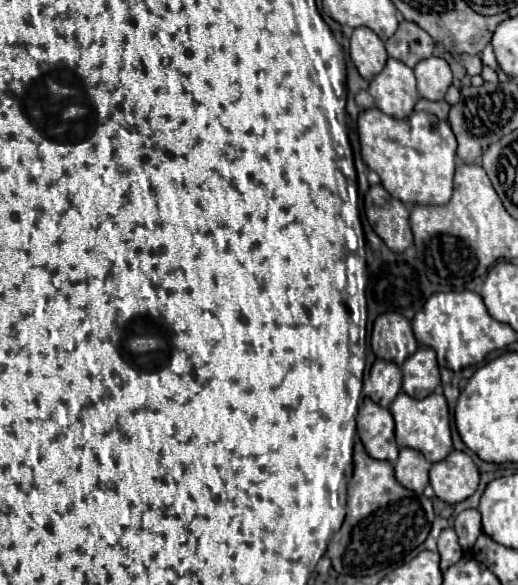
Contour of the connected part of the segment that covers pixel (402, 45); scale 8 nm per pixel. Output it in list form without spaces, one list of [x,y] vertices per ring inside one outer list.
[[[402,19],[396,33],[386,41],[386,51],[390,57],[400,59],[408,67],[414,67],[420,59],[432,55],[434,41],[432,37],[422,31],[414,21]]]

